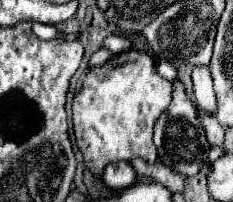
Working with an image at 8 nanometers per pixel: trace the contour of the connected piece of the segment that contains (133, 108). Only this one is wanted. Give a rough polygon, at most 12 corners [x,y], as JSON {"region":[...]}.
{"region":[[130,49],[85,75],[71,107],[99,177],[157,161],[171,81]]}

